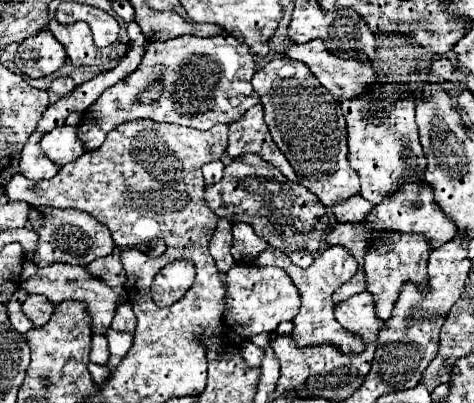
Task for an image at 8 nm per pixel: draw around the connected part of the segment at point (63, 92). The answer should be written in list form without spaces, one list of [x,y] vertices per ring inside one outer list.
[[[59,76],[51,82],[51,90],[59,96],[67,96],[71,90],[75,88],[75,82],[69,78],[69,76]]]

